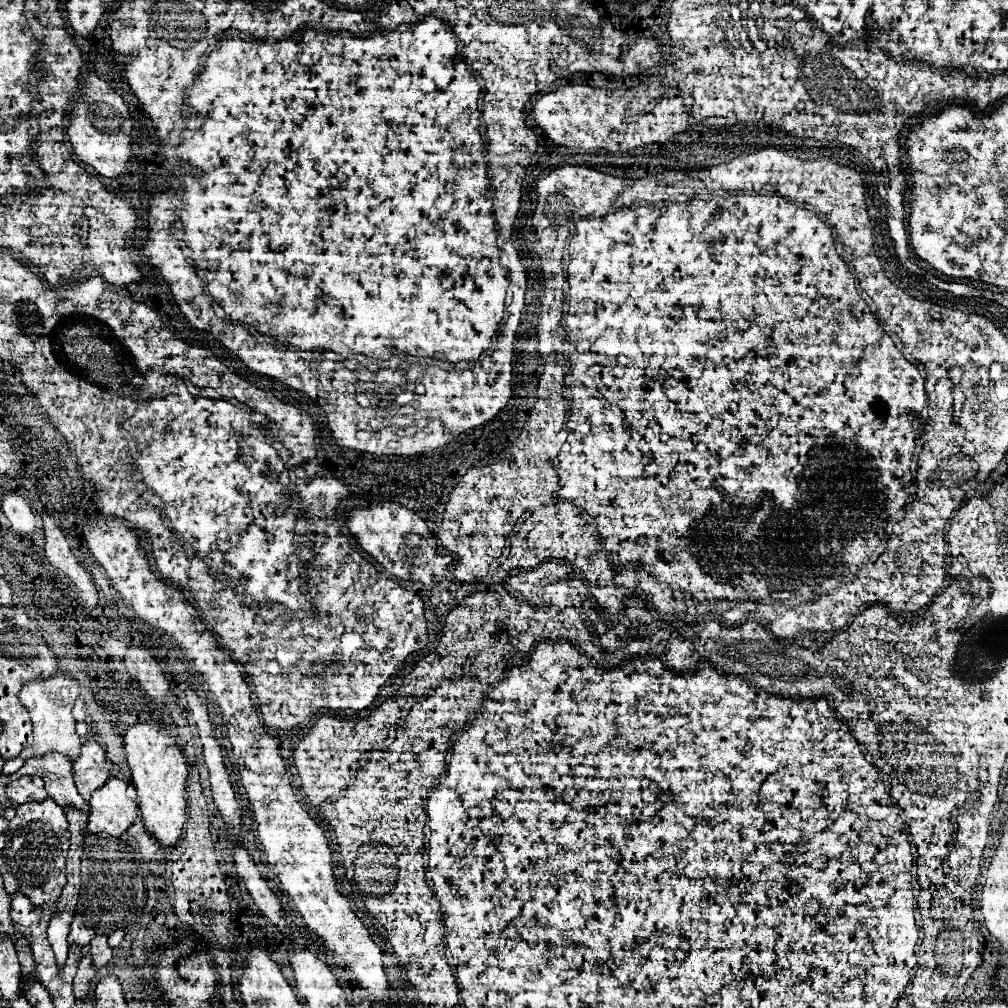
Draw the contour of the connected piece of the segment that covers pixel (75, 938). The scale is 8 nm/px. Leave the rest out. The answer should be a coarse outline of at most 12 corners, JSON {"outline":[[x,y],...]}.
{"outline":[[75,914],[69,944],[85,946],[95,932]]}

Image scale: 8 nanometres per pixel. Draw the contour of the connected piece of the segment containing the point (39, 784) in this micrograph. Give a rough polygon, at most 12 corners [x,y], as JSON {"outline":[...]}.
{"outline":[[39,776],[13,780],[5,792],[17,804],[47,798]]}

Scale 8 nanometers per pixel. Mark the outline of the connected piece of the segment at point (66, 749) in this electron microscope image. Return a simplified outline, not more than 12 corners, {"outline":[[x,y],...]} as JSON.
{"outline":[[57,670],[29,680],[19,700],[33,722],[23,758],[75,758],[71,714],[79,686]]}

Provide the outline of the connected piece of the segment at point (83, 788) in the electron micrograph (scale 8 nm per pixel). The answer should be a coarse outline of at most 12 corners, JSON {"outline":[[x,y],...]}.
{"outline":[[85,740],[71,760],[75,786],[87,802],[111,778],[107,754]]}

